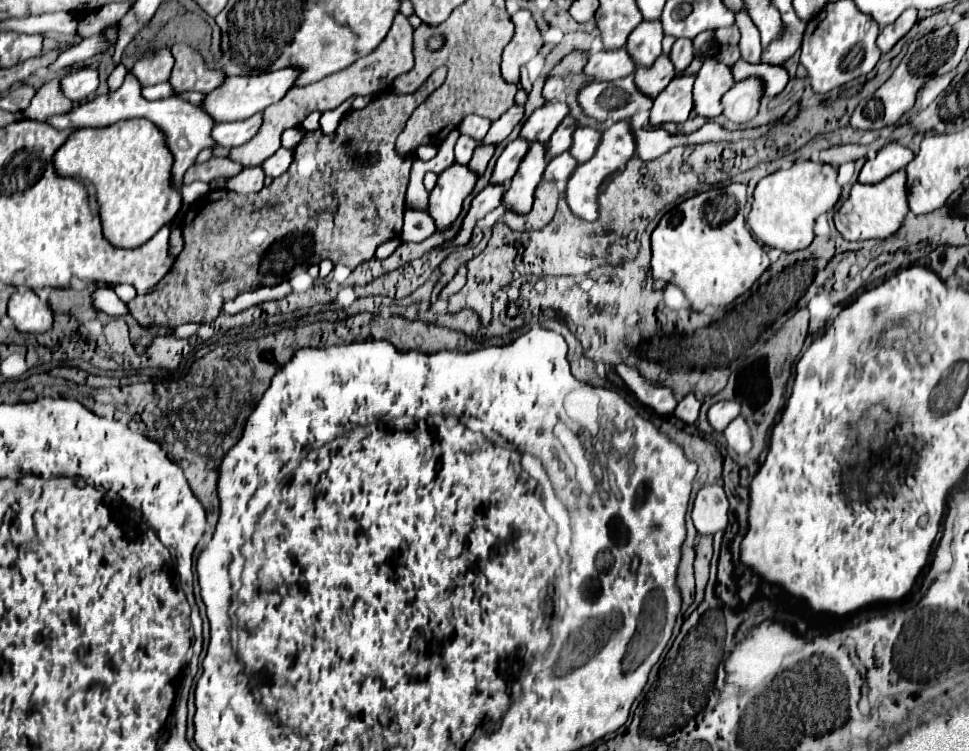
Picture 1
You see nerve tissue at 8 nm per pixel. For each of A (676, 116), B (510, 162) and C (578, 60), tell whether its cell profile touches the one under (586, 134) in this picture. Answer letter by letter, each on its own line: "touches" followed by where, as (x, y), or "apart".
A: apart
B: apart
C: apart

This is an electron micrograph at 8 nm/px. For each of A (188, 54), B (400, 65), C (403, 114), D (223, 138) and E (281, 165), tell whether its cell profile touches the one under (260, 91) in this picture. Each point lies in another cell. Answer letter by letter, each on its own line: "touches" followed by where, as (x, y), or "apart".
A: touches (217, 87)
B: touches (279, 100)
C: apart
D: touches (239, 119)
E: apart

